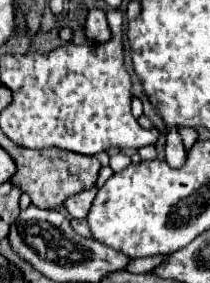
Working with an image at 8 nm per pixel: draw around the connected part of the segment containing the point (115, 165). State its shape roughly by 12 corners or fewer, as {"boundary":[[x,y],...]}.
{"boundary":[[121,153],[110,156],[109,166],[114,172],[124,170],[132,162]]}

